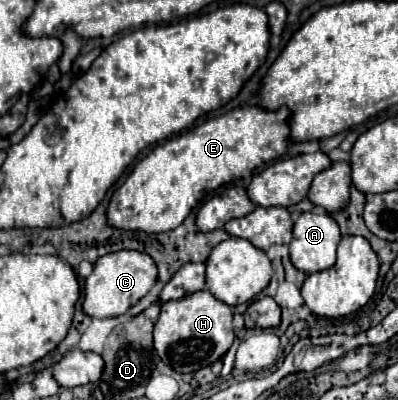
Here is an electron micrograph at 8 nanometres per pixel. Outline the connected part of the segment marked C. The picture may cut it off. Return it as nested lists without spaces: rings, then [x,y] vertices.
[[[120,250],[120,252],[106,254],[106,256],[98,258],[98,262],[94,264],[92,274],[84,280],[82,310],[84,310],[84,314],[88,314],[92,318],[116,318],[116,316],[122,316],[144,294],[150,292],[150,288],[156,284],[156,276],[158,276],[156,264],[144,252]]]

